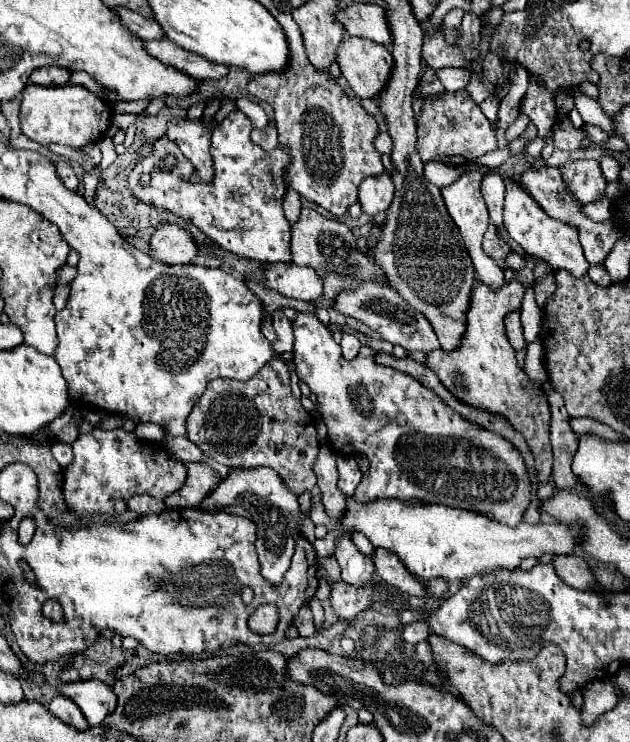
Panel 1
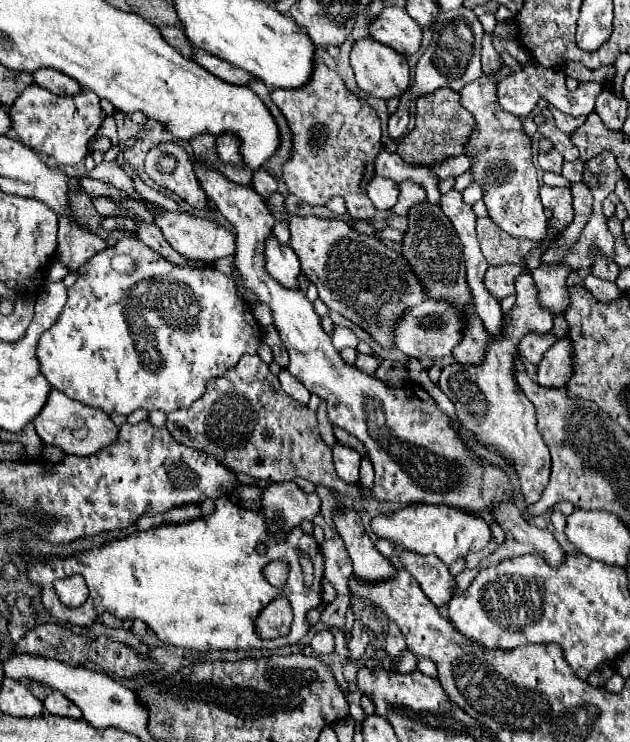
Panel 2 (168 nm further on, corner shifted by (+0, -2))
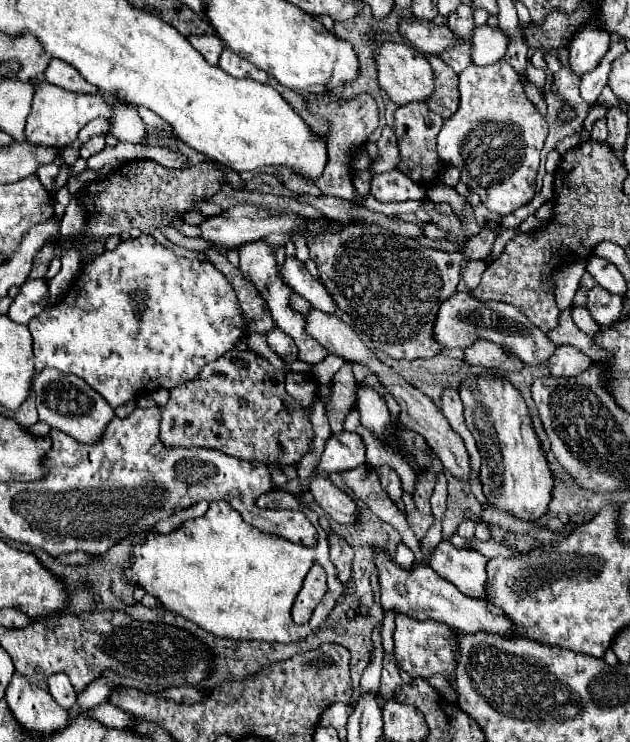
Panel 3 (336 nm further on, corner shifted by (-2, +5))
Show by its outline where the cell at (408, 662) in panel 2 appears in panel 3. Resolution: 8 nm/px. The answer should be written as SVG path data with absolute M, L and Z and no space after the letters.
M396 613L394 643L396 643L394 657L402 671L406 671L412 677L422 677L422 679L430 679L432 675L442 675L452 683L452 687L456 687L454 669L458 663L458 637L452 627L440 621L432 621L432 619L420 621L420 619L412 619L408 615Z

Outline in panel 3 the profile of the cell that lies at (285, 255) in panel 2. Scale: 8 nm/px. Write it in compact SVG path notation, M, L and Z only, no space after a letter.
M288 257L286 263L282 265L282 279L286 281L286 285L300 293L314 309L320 309L324 313L334 313L334 301L332 295L326 291L326 287L314 279L302 261L298 261L296 257Z

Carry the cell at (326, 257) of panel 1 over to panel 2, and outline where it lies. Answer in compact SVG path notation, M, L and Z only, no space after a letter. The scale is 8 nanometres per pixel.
M273 193L268 206L288 216L290 222L290 246L300 258L302 272L318 288L320 300L328 310L340 312L344 318L364 328L380 346L392 348L392 324L408 306L420 304L424 298L416 276L408 270L408 262L398 252L390 250L374 236L358 234L344 220L324 220L316 216L289 214L285 198Z

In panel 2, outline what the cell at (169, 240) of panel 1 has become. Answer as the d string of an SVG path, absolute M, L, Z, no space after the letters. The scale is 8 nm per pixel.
M106 184L104 190L106 190L106 196L110 196L110 198L116 198L116 200L132 200L134 204L138 204L138 206L142 206L146 212L150 212L150 214L154 216L154 224L162 230L166 242L168 242L178 254L182 254L184 258L188 258L188 260L214 262L214 260L218 260L218 258L234 256L234 250L236 250L234 236L232 236L226 228L222 228L222 226L218 226L218 224L214 224L214 222L210 222L210 220L198 218L198 216L190 216L190 214L182 214L182 212L170 212L170 210L158 206L158 204L148 204L148 202L142 200L142 198L132 198L132 196L128 196L124 190L120 190L120 188L112 186L112 184Z

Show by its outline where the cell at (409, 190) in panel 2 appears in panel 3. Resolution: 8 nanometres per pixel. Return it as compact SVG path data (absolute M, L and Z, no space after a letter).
M504 59L486 67L470 65L458 79L458 111L444 121L438 135L438 155L444 163L460 169L460 181L476 191L490 211L508 215L534 197L534 179L548 123L528 101L516 71Z

